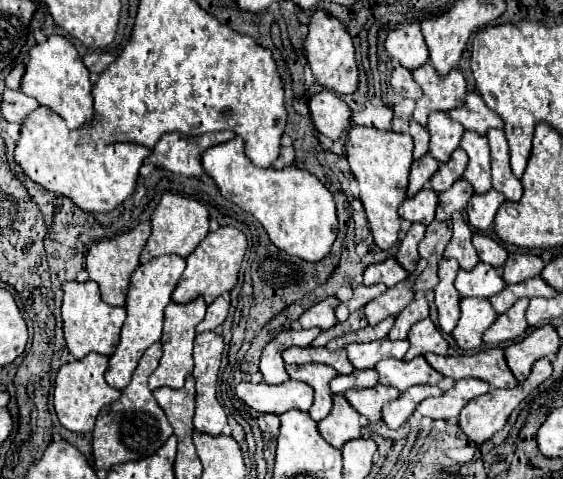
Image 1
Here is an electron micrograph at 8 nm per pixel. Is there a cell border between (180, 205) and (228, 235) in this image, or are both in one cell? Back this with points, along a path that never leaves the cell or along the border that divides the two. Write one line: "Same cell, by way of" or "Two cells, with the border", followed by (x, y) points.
Two cells, with the border (186, 259), (194, 253), (194, 250), (196, 250), (196, 248), (200, 245), (200, 242), (203, 242), (204, 238), (207, 238), (207, 235), (211, 232)

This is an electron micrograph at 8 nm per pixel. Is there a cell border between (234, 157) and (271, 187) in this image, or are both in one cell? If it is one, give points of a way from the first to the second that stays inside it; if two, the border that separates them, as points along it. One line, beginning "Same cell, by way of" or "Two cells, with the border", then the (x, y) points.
Same cell, by way of (246, 181), (264, 194)

